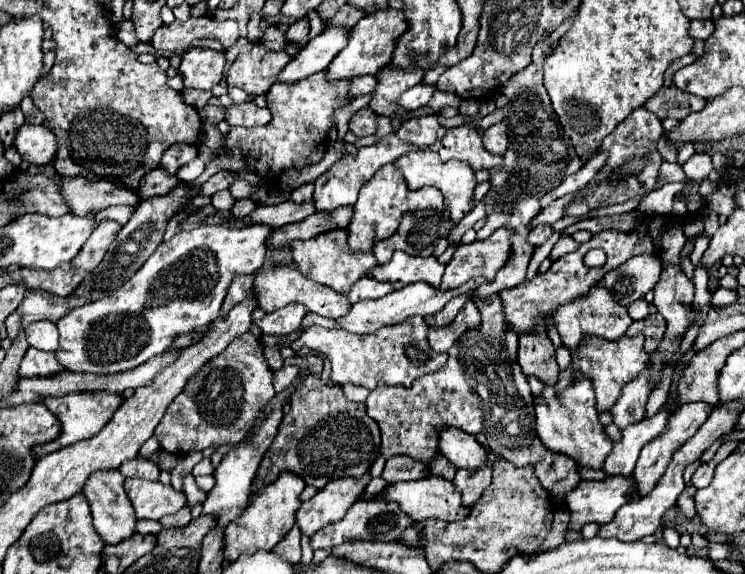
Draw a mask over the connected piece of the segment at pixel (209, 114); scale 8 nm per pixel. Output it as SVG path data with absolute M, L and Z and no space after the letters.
M206 105L204 109L198 110L202 121L210 121L210 123L218 123L224 119L224 107L212 107L212 105Z

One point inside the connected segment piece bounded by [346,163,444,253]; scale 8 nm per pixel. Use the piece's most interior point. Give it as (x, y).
(382, 202)

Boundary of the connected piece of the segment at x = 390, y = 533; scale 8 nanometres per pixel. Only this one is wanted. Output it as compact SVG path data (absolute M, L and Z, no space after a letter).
M360 499L346 511L346 515L340 521L336 521L334 525L326 525L324 529L312 535L312 549L332 549L348 541L394 541L404 531L404 527L412 523L414 521L400 511L398 503L388 503L384 499L374 501Z

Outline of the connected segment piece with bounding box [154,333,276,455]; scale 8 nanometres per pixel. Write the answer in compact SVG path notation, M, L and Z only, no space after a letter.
M244 333L236 337L224 353L212 357L168 405L162 421L154 429L160 447L176 455L186 455L190 451L204 451L206 447L240 443L254 427L260 411L276 395L272 387L272 369L268 367L262 349L264 345L258 337Z

